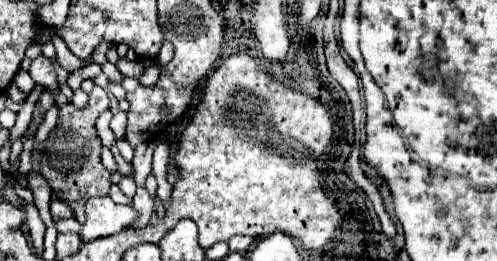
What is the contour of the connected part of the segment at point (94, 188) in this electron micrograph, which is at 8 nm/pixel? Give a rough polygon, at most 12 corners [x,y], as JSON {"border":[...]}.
{"border":[[102,87],[84,111],[60,107],[42,147],[42,175],[84,223],[84,201],[106,197],[98,115]]}

